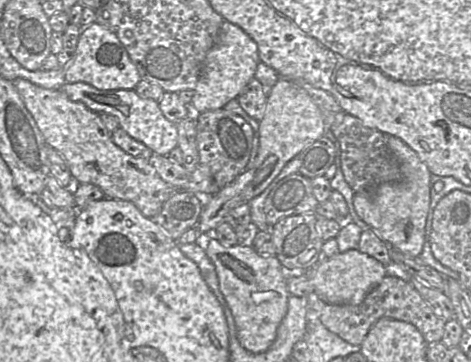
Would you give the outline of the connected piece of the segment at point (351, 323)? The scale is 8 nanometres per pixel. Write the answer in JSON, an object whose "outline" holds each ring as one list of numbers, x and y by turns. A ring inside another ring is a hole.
{"outline":[[385,276,359,305,332,305,323,302,314,292,307,297,308,309,317,313,321,323,351,345,361,346,371,327,381,318,407,322,416,327,425,342,430,345,441,342,446,321,437,317,417,290,402,279]]}

